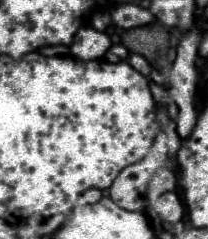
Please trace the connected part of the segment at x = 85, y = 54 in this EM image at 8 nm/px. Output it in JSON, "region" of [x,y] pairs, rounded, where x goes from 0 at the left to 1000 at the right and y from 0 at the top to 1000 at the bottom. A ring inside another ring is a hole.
{"region":[[[409,105],[370,130],[361,172],[341,188],[341,222],[399,255],[447,255],[447,247],[495,238],[534,188],[538,180],[505,138],[457,130],[447,113]]]}

